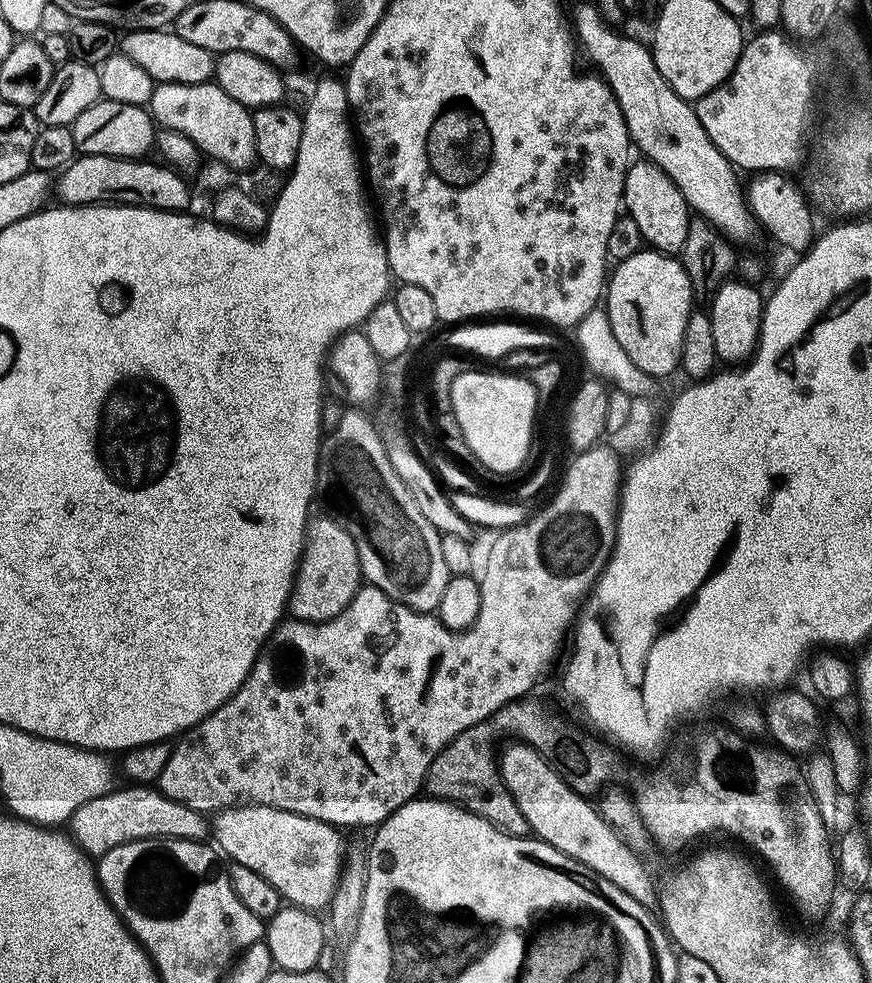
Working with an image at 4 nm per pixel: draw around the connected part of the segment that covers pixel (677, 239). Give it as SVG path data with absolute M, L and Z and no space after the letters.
M651 162L644 164L633 163L625 183L624 204L626 212L632 215L638 231L644 235L644 240L649 249L665 254L683 253L690 209L682 198L678 186L667 174Z

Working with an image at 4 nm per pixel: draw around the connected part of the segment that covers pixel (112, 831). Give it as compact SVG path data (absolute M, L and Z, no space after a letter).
M152 786L126 787L130 788L120 788L117 792L108 790L103 796L95 796L80 806L68 821L68 830L73 840L89 857L102 857L114 850L114 846L135 840L167 838L203 841L209 835L209 825L200 821L191 803L171 800Z

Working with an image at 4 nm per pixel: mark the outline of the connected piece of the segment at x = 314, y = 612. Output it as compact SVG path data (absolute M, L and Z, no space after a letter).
M311 513L304 527L304 546L297 564L287 613L298 620L312 623L328 621L344 609L362 583L358 548L353 536L335 517Z

